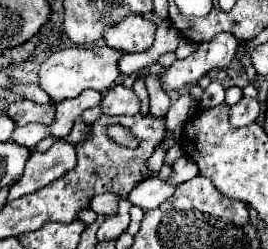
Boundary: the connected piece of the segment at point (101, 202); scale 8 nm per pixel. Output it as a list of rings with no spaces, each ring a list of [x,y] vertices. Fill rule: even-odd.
[[[102,193],[102,195],[96,195],[90,199],[90,209],[94,213],[102,213],[102,215],[116,215],[116,209],[118,209],[118,201],[120,201],[120,195],[116,193]]]

